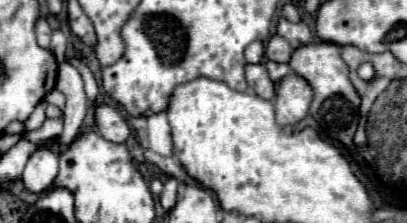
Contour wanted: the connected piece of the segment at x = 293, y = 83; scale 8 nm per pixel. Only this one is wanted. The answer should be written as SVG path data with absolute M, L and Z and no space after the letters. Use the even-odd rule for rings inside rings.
M295 74L283 78L277 86L277 96L275 96L277 124L281 128L299 124L307 116L311 100L313 100L313 92L307 80Z

